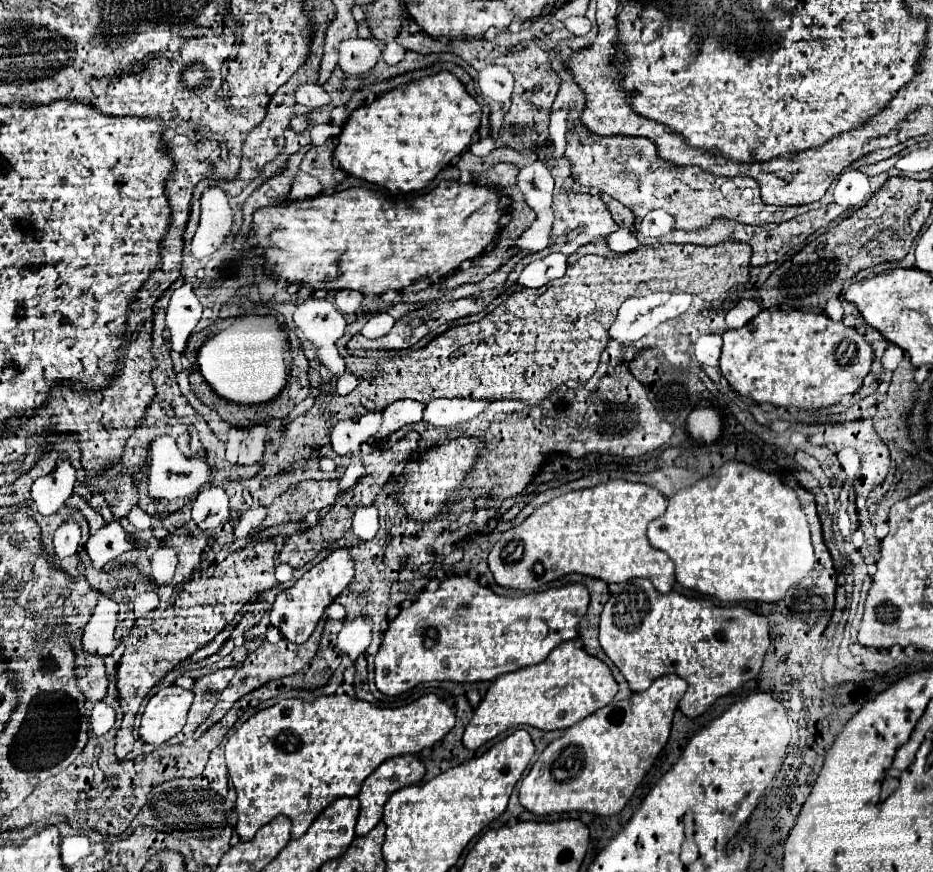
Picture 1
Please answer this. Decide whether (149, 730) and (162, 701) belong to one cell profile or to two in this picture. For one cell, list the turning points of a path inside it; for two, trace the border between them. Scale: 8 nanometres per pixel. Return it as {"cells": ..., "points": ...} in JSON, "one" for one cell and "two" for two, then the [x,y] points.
{"cells":"one","points":[[158,715]]}

